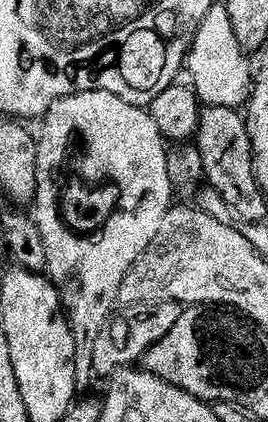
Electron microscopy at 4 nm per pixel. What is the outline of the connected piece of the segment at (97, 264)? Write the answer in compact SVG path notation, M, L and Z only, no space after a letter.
M91 90L81 94L72 94L68 98L58 100L42 119L44 128L38 132L38 168L36 169L36 196L34 199L34 217L38 232L42 232L42 245L46 248L47 277L55 282L62 291L62 306L66 311L66 317L72 328L72 335L76 341L76 388L84 392L92 386L94 371L92 369L92 357L94 356L94 344L98 336L104 331L104 325L108 323L120 301L120 289L126 280L126 276L134 268L134 264L150 248L154 236L158 236L158 228L162 228L162 220L168 215L174 205L172 193L172 177L168 171L169 147L166 140L158 132L158 124L154 124L151 113L147 109L130 104L110 92Z

